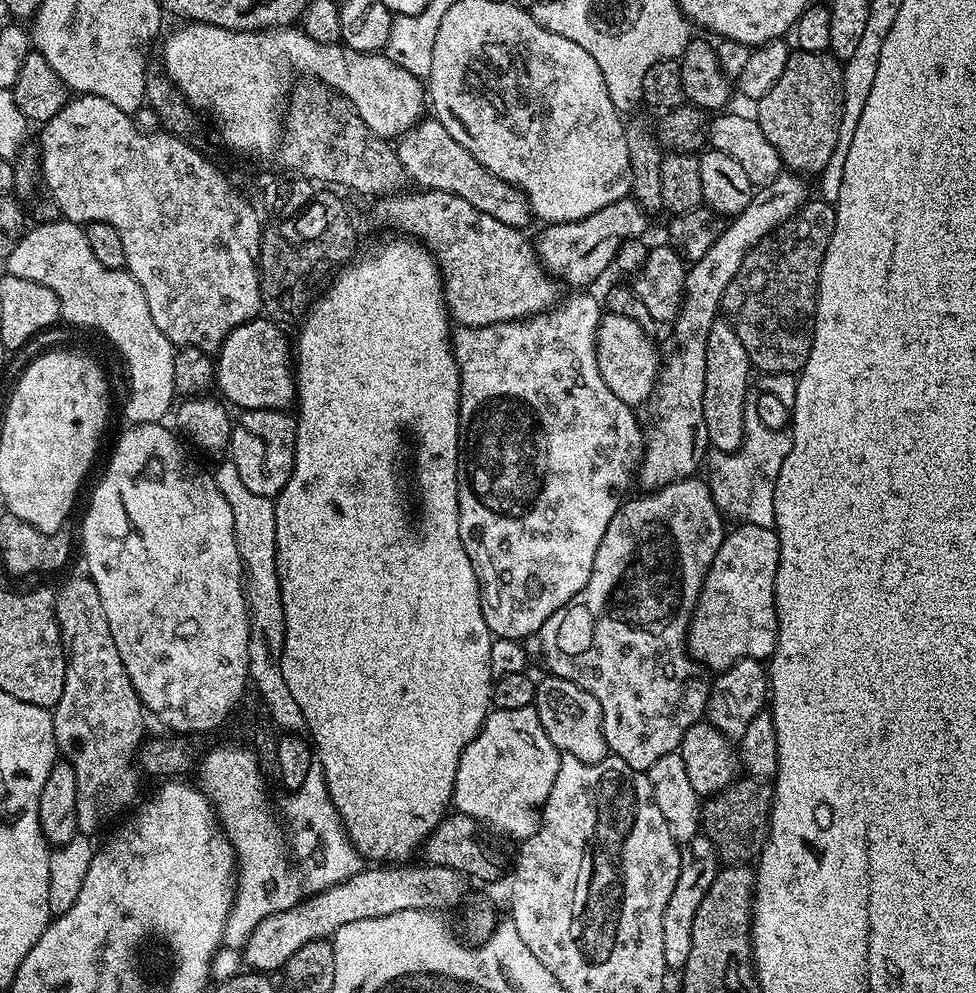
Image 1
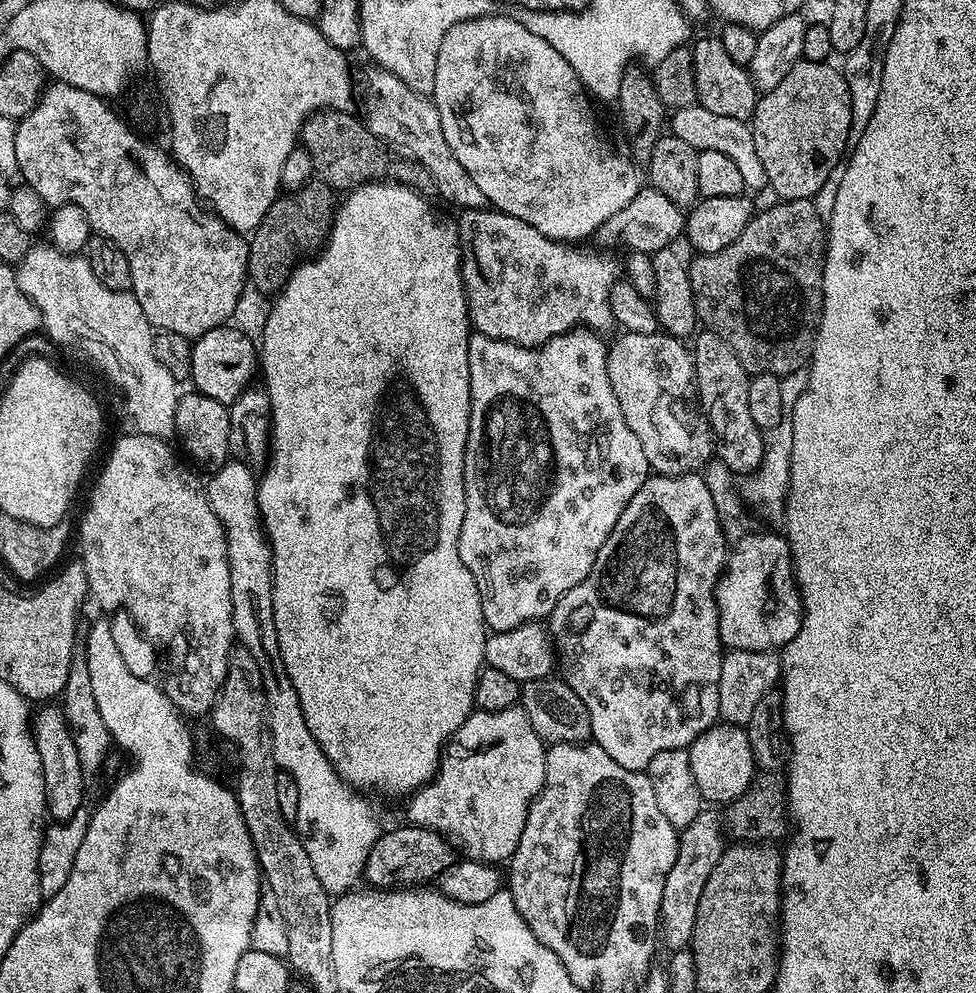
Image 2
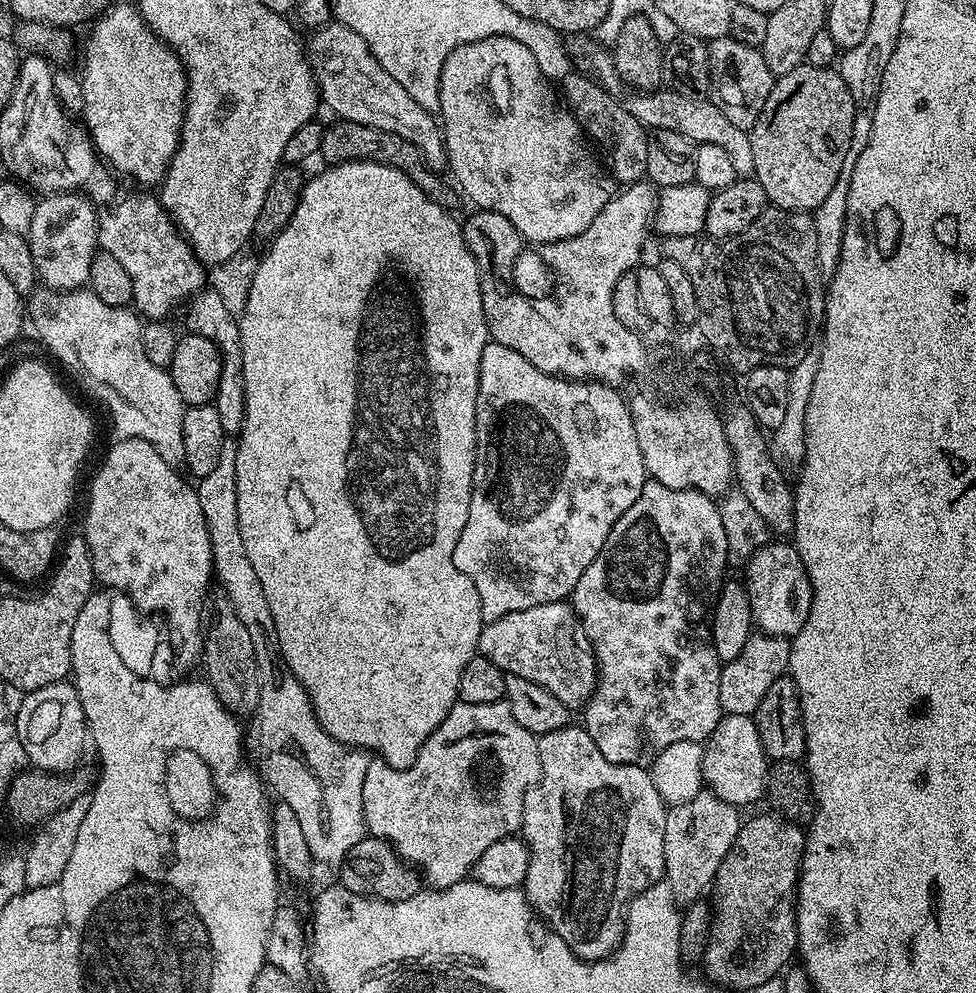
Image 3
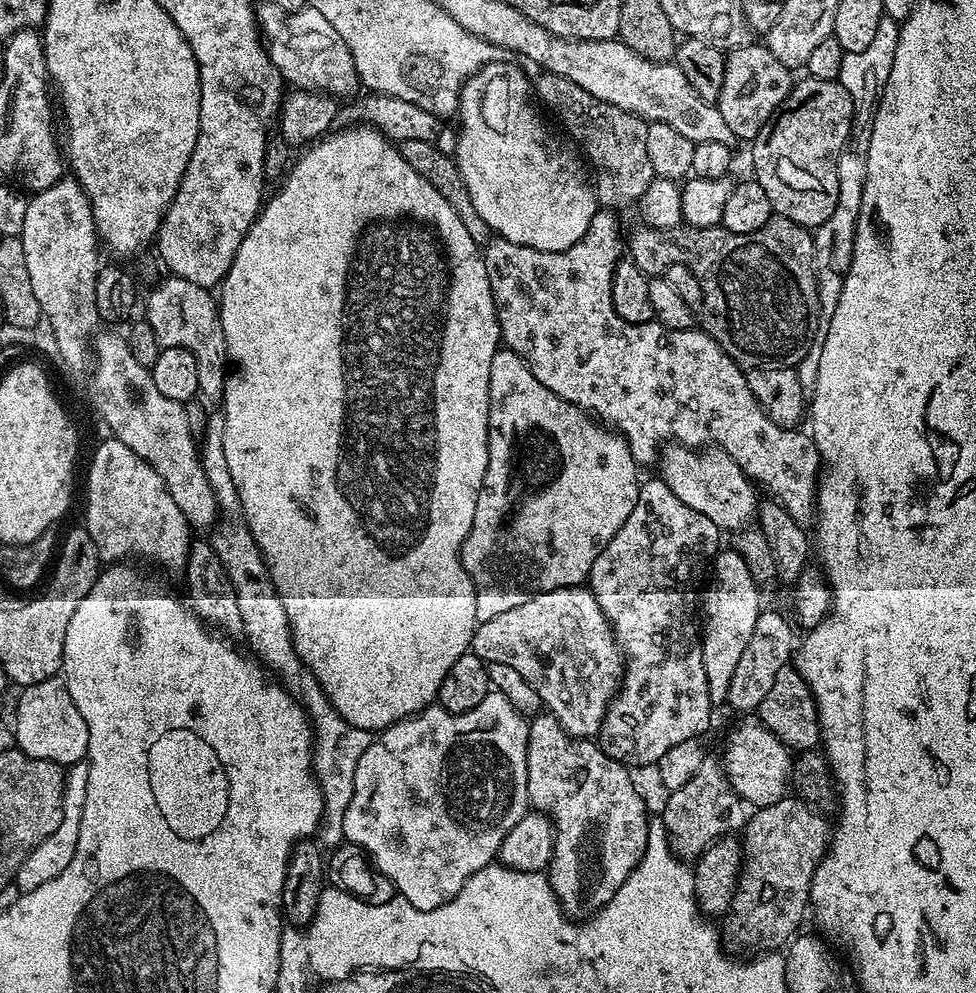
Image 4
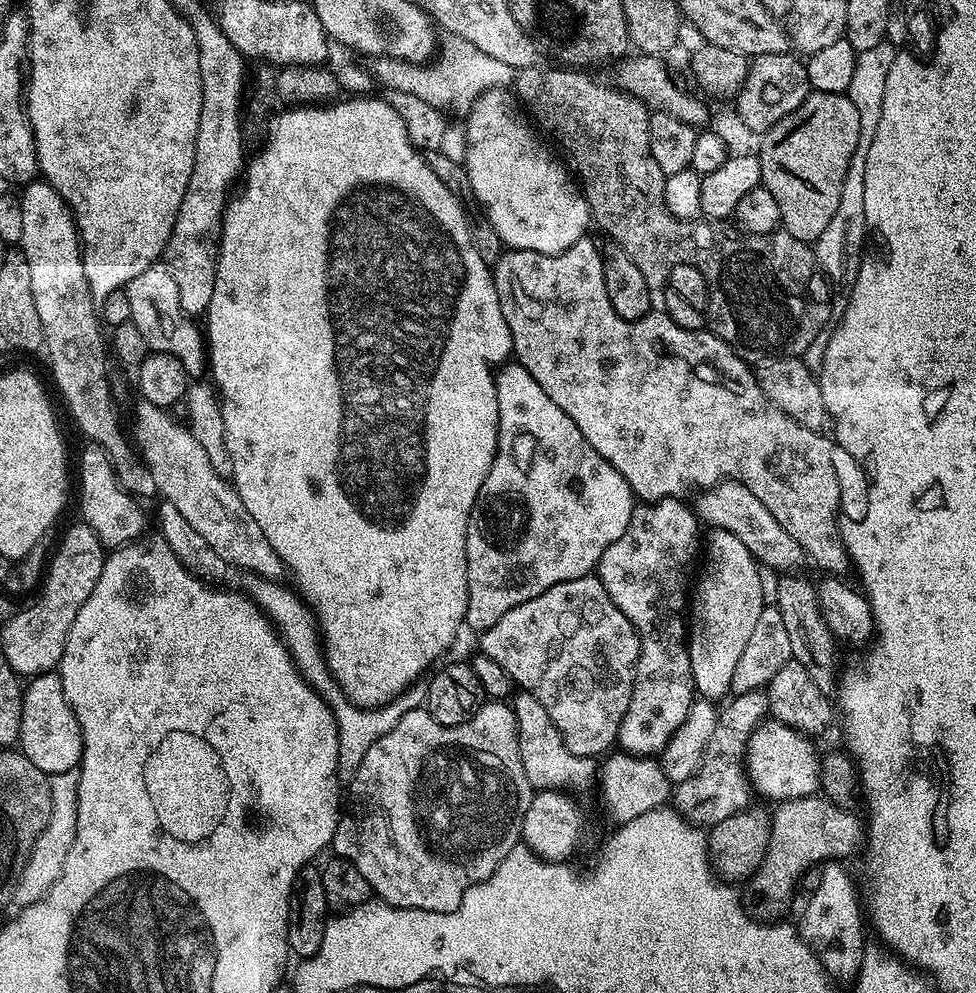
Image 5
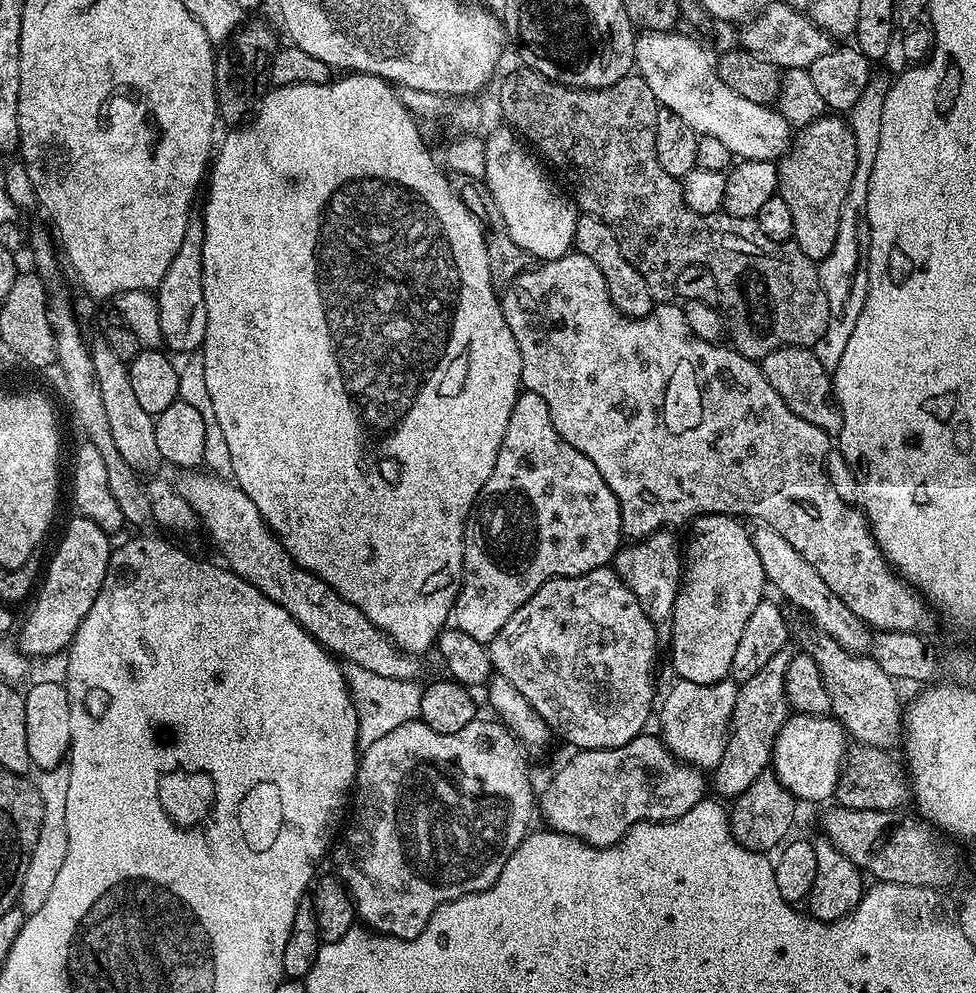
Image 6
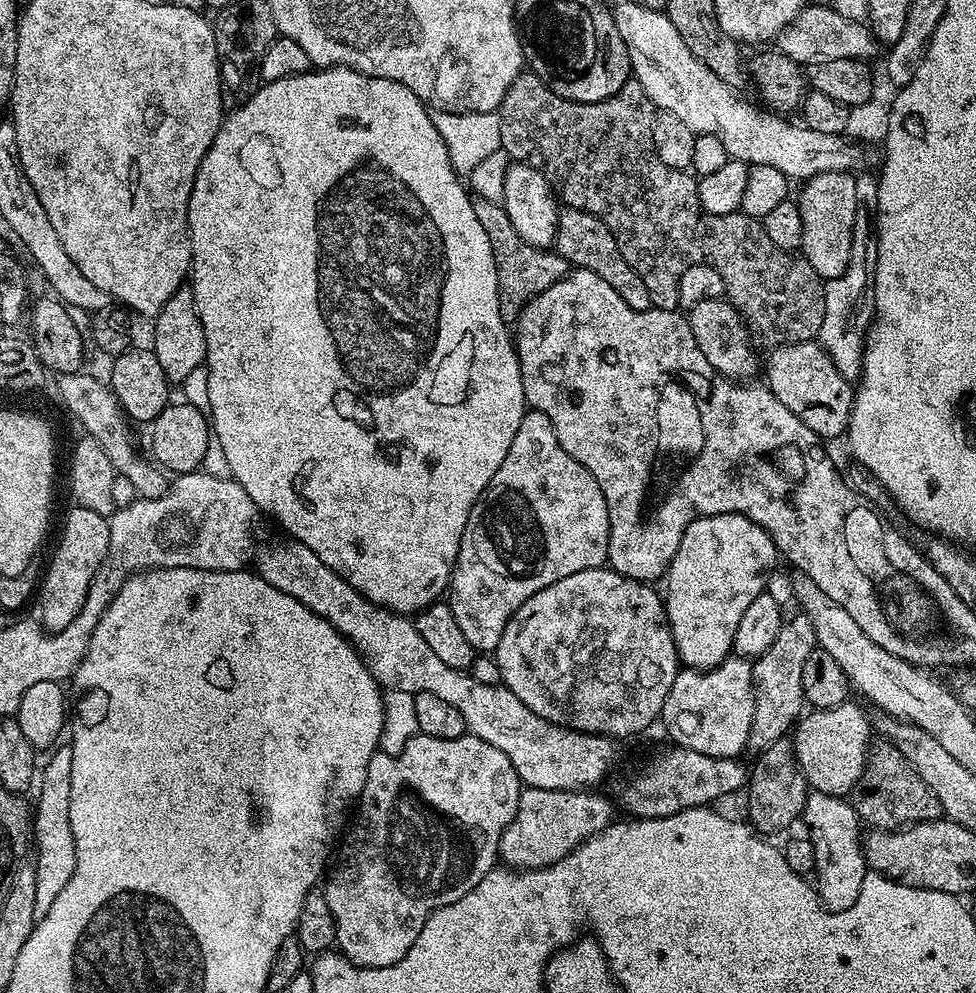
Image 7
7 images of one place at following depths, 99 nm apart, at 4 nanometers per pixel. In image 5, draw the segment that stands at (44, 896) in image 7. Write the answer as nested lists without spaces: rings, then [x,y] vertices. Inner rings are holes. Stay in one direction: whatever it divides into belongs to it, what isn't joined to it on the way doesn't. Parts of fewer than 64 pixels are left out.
[[[71,768],[50,779],[50,822],[46,822],[46,830],[38,834],[34,842],[34,850],[30,850],[30,858],[26,858],[26,866],[22,866],[22,874],[18,874],[18,886],[14,886],[12,904],[17,909],[29,908],[38,902],[58,882],[62,874],[62,866],[66,866],[66,858],[70,855],[70,846],[76,841],[78,830],[78,778],[77,769]]]

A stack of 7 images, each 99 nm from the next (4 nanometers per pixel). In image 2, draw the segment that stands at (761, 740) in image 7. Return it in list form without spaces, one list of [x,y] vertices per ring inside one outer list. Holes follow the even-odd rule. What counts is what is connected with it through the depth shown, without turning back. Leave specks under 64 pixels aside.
[[[716,810],[700,811],[698,818],[694,818],[694,822],[690,822],[690,826],[686,826],[679,833],[674,866],[670,866],[670,874],[666,874],[666,886],[662,886],[662,902],[660,903],[658,936],[663,947],[665,944],[668,950],[687,948],[691,945],[694,918],[698,918],[698,898],[702,898],[706,878],[710,878],[710,870],[718,866],[718,858],[725,847],[726,832],[722,827],[721,813]]]

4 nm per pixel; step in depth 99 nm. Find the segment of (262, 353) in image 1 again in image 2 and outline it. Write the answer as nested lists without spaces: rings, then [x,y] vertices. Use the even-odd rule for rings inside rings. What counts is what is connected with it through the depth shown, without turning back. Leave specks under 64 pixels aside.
[[[225,326],[215,328],[214,330],[206,330],[206,334],[195,337],[192,340],[192,357],[190,358],[190,384],[195,391],[207,398],[216,399],[218,402],[227,406],[232,405],[239,396],[245,392],[253,382],[252,375],[255,377],[258,372],[258,348],[252,340],[244,332],[239,332],[233,326]]]

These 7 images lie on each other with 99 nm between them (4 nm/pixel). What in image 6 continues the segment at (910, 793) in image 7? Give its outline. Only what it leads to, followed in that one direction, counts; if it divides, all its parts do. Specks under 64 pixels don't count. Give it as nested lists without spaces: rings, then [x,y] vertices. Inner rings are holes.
[[[853,743],[844,754],[844,765],[838,778],[838,786],[834,797],[835,803],[841,808],[854,810],[878,810],[879,812],[895,811],[910,798],[910,777],[902,767],[901,761],[891,756],[892,752],[878,746],[866,746]]]

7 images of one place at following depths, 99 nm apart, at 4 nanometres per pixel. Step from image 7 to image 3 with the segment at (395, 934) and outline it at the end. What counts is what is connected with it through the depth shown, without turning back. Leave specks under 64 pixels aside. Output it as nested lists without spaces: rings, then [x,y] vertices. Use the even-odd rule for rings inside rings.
[[[507,699],[481,704],[458,702],[434,734],[422,742],[422,750],[409,768],[391,768],[382,759],[369,759],[366,782],[362,782],[364,827],[371,835],[387,840],[397,856],[420,873],[429,889],[449,888],[469,875],[472,865],[482,858],[482,850],[521,831],[524,799],[538,781],[538,738],[514,722]]]

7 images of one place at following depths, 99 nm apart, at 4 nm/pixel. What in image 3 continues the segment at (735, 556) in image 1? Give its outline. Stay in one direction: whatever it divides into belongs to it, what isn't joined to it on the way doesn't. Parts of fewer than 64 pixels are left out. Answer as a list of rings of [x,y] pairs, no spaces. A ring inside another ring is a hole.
[[[769,542],[748,561],[746,587],[752,604],[752,623],[765,636],[791,638],[802,630],[812,605],[808,572],[795,547],[788,542]],[[788,543],[788,544],[784,544]]]

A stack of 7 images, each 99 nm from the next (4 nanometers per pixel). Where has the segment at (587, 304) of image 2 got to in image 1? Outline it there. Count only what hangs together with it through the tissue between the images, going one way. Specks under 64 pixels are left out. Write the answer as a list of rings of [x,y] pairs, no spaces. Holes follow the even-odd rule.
[[[408,190],[403,194],[381,199],[377,204],[380,205],[376,208],[376,216],[382,223],[389,224],[396,231],[393,233],[403,234],[423,244],[436,259],[436,265],[440,267],[440,275],[444,281],[444,304],[448,308],[449,317],[457,325],[477,328],[498,322],[525,320],[527,316],[537,316],[538,313],[555,308],[560,303],[561,285],[536,257],[533,241],[529,237],[527,240],[521,229],[506,226],[498,222],[498,218],[482,214],[482,210],[474,210],[474,206],[466,202],[466,198],[435,190]]]

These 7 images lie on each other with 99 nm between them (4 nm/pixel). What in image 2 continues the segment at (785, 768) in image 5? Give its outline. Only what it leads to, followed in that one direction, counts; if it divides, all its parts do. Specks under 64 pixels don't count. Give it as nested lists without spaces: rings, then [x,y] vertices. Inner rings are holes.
[[[717,722],[706,729],[687,749],[690,758],[690,770],[694,773],[694,782],[698,782],[701,801],[712,806],[727,806],[735,802],[752,785],[758,769],[756,759],[750,750],[750,738],[739,724]]]

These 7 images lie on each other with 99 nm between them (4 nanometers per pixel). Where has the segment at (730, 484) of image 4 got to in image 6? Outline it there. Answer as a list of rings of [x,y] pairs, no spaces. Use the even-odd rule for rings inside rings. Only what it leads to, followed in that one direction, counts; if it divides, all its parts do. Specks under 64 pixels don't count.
[[[756,526],[751,529],[750,535],[754,550],[758,550],[758,559],[762,561],[765,581],[778,586],[789,605],[792,603],[794,607],[801,608],[811,623],[830,634],[830,638],[839,642],[847,652],[864,654],[869,651],[870,636],[867,636],[869,633],[865,625],[842,602],[842,598],[838,598],[838,594],[834,594],[830,586],[822,582],[818,570],[814,570],[814,566],[810,566],[810,562],[806,562],[806,558],[802,558],[802,554],[798,554],[798,550],[794,550],[794,546],[790,546],[790,542],[778,534],[778,530]]]

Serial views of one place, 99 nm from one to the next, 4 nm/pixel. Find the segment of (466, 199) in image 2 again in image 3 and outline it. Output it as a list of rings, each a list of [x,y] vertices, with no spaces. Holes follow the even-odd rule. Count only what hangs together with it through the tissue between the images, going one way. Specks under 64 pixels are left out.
[[[329,22],[324,27],[315,29],[311,36],[312,48],[310,44],[310,52],[314,57],[314,75],[316,86],[320,90],[323,107],[325,109],[328,107],[330,111],[337,112],[335,115],[341,120],[349,120],[355,124],[377,128],[390,133],[392,136],[406,138],[406,142],[414,142],[414,146],[418,146],[418,150],[424,155],[425,162],[435,172],[443,173],[446,168],[446,149],[444,133],[437,117],[423,109],[418,102],[414,102],[414,98],[386,72],[362,36],[339,22]]]

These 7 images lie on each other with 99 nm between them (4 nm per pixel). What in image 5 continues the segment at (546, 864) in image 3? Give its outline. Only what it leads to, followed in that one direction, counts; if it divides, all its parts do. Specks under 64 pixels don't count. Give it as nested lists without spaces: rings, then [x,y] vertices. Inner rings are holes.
[[[523,690],[517,691],[511,697],[510,707],[516,719],[518,730],[518,746],[522,754],[522,766],[526,770],[526,778],[533,789],[558,788],[572,790],[575,784],[588,780],[597,775],[598,764],[591,756],[575,756],[570,754],[566,742],[562,742],[562,734],[550,722],[546,714],[546,706],[534,698],[534,694]]]

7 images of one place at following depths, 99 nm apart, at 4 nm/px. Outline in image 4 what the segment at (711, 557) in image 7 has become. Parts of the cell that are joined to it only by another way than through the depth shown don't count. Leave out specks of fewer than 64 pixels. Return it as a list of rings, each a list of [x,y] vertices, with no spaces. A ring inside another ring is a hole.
[[[721,550],[716,553],[714,567],[710,572],[712,585],[702,596],[702,662],[706,666],[706,687],[710,690],[713,705],[720,706],[727,701],[730,677],[742,658],[750,637],[754,634],[754,622],[762,611],[761,589],[751,577],[746,562],[735,550]]]

